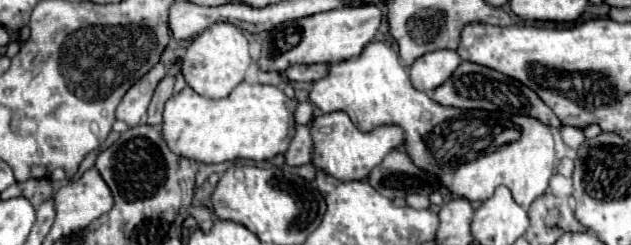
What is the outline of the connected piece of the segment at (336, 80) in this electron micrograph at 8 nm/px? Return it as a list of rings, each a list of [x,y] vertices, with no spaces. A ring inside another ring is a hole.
[[[369,43],[365,49],[363,49],[363,53],[357,57],[357,59],[349,59],[349,61],[341,61],[341,63],[333,63],[331,67],[329,67],[329,75],[327,77],[323,77],[319,83],[315,81],[313,83],[313,87],[311,87],[311,93],[309,93],[309,97],[311,97],[311,101],[323,111],[323,113],[331,113],[331,111],[345,111],[349,117],[351,117],[351,121],[355,123],[355,127],[357,127],[357,123],[359,123],[359,129],[361,131],[371,131],[371,129],[375,129],[375,127],[379,127],[379,125],[399,125],[403,131],[405,131],[405,137],[407,137],[407,141],[403,143],[403,151],[411,157],[411,161],[415,161],[415,165],[419,165],[419,169],[423,169],[425,173],[431,173],[431,177],[435,177],[435,179],[439,179],[439,183],[449,191],[449,193],[453,193],[453,195],[459,195],[459,197],[463,197],[463,199],[467,199],[467,201],[471,201],[471,203],[479,203],[479,201],[487,201],[489,197],[493,197],[493,191],[499,187],[499,185],[505,185],[505,187],[509,187],[509,191],[511,191],[511,195],[515,197],[515,201],[519,203],[519,206],[523,208],[523,210],[531,215],[531,207],[543,197],[543,195],[549,195],[545,193],[547,191],[547,185],[549,185],[549,179],[551,179],[551,175],[555,173],[555,149],[553,149],[553,129],[549,127],[549,125],[543,125],[541,121],[537,121],[537,119],[533,119],[533,117],[525,117],[525,115],[513,115],[511,117],[511,113],[503,113],[503,111],[495,111],[495,113],[491,113],[491,111],[475,111],[475,109],[455,109],[455,107],[445,107],[445,105],[439,105],[437,101],[431,101],[431,97],[427,95],[427,93],[423,93],[423,91],[417,91],[413,85],[411,85],[411,81],[409,81],[409,77],[407,77],[407,73],[405,73],[405,69],[401,67],[401,63],[399,63],[399,55],[389,47],[389,45],[385,45],[385,43]]]

